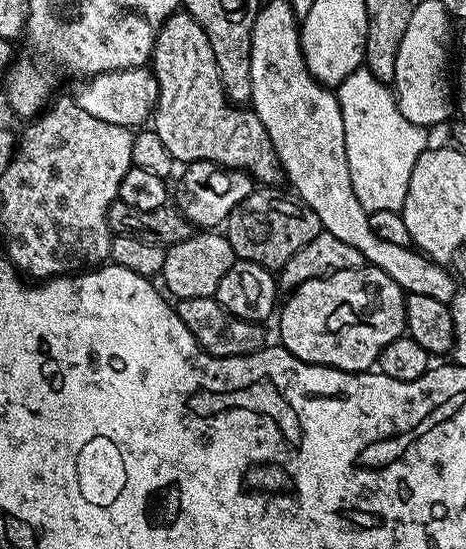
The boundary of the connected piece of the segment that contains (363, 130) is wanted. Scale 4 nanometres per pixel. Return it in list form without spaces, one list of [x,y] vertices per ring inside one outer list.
[[[365,67],[352,71],[352,75],[348,75],[348,79],[344,79],[336,86],[338,94],[338,102],[340,103],[340,115],[344,115],[344,151],[348,151],[348,171],[352,175],[352,189],[356,191],[356,199],[360,199],[360,205],[364,207],[367,213],[372,214],[376,211],[400,211],[404,207],[404,199],[408,195],[408,183],[412,179],[412,167],[416,167],[416,159],[420,159],[420,155],[428,148],[426,141],[427,130],[421,125],[412,123],[404,117],[400,107],[398,106],[397,96],[387,82],[376,79],[376,75],[372,75],[372,71]]]

